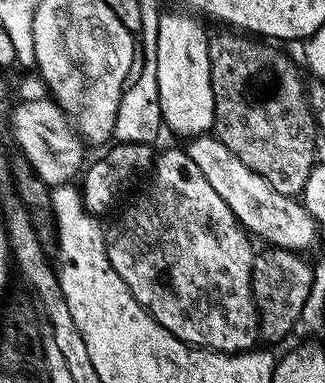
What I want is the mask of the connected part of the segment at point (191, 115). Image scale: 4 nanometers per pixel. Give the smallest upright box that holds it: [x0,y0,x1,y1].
[156,16,214,136]

